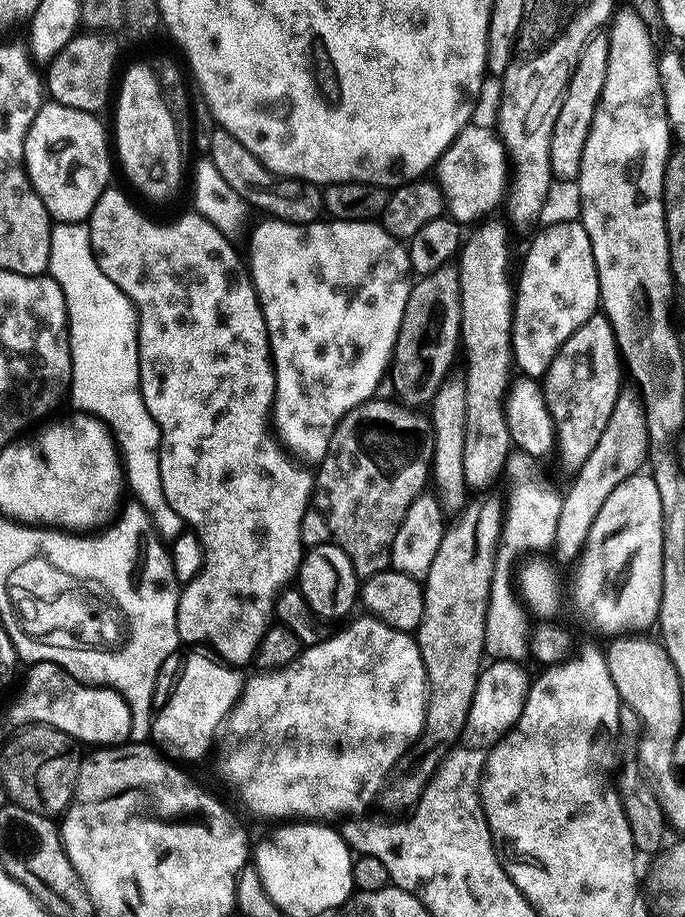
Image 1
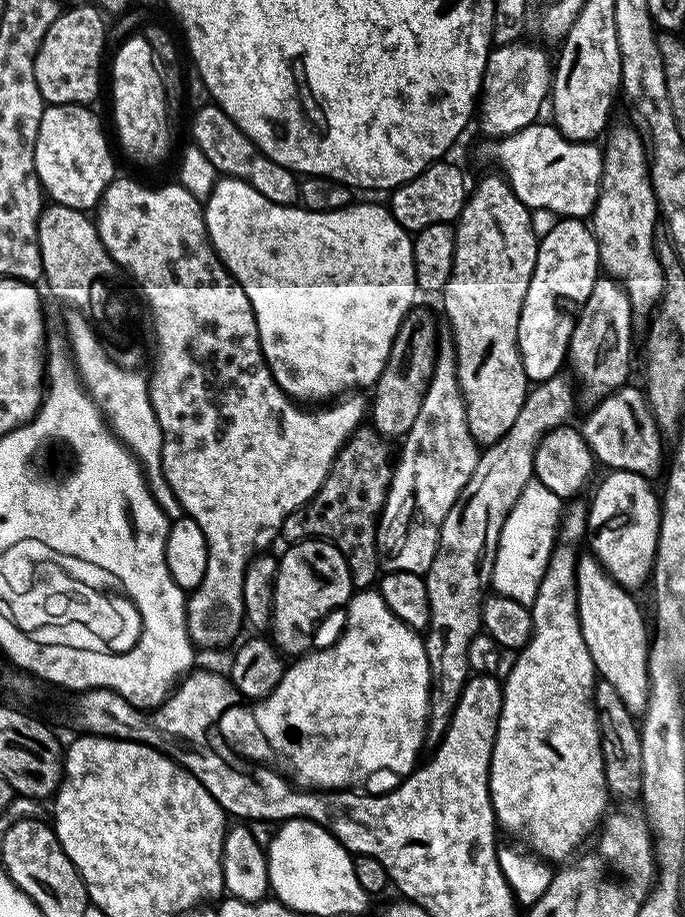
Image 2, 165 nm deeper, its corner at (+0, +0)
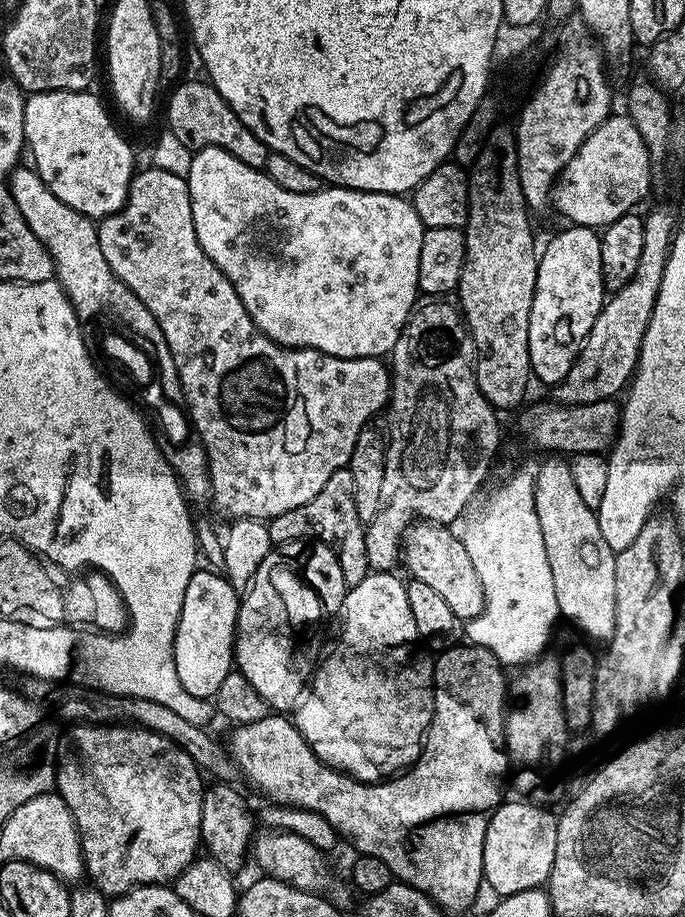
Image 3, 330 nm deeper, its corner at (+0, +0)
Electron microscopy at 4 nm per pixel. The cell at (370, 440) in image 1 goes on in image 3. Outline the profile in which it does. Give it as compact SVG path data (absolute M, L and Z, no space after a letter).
M348 467L330 474L330 482L326 482L326 486L322 486L322 490L318 490L310 502L302 502L302 506L294 506L294 510L278 514L267 521L267 526L273 545L276 546L311 536L330 546L338 558L338 566L342 566L342 578L348 588L358 586L358 582L368 576L366 526L358 518L358 509L354 506L354 478Z

